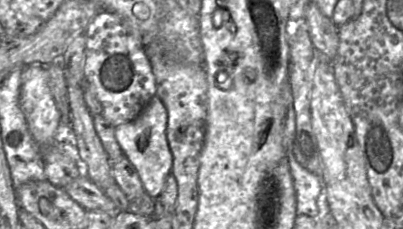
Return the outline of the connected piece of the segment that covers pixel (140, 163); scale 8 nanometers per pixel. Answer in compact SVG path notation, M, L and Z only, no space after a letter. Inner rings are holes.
M155 95L135 119L115 127L115 137L123 154L137 169L145 191L152 198L159 197L172 170L173 155L167 139L167 124L167 109Z

